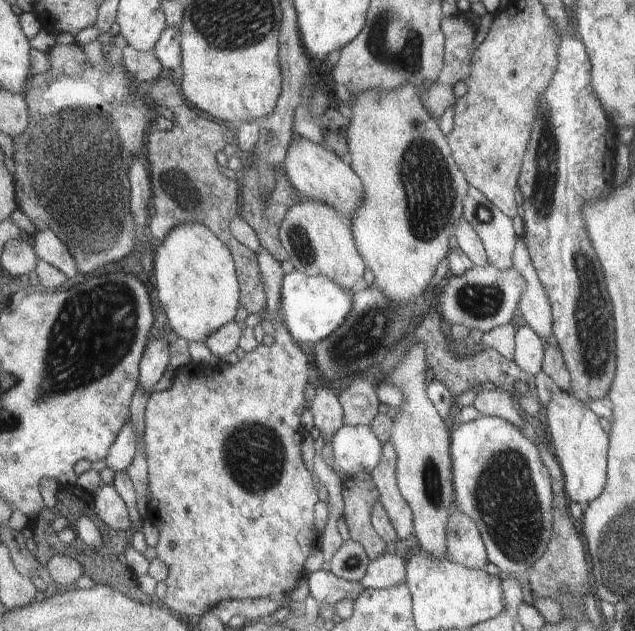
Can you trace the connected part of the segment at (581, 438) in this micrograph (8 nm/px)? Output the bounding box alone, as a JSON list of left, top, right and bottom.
[545,389,608,508]

